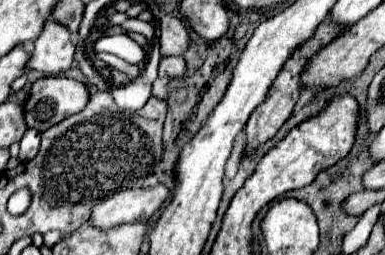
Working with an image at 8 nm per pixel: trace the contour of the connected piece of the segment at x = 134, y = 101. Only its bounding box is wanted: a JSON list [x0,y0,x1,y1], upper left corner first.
[111,44,161,110]

